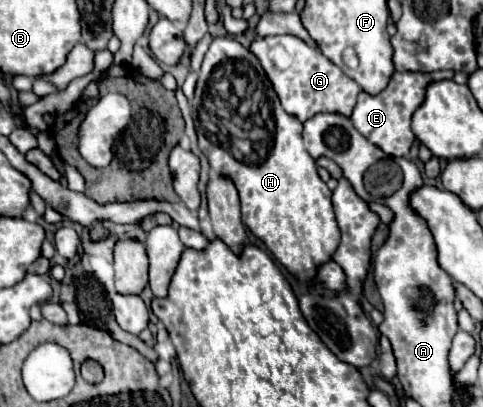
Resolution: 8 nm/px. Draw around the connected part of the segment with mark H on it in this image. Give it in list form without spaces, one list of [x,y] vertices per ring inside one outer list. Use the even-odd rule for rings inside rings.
[[[226,36],[226,38],[214,38],[214,40],[212,40],[212,44],[210,44],[210,48],[208,48],[206,56],[204,56],[204,62],[202,62],[200,74],[198,74],[198,84],[196,84],[196,96],[194,96],[194,100],[192,100],[192,112],[194,112],[192,116],[194,116],[194,120],[196,120],[194,124],[196,124],[196,132],[198,132],[198,146],[200,146],[202,154],[204,154],[206,158],[208,158],[208,162],[210,162],[210,168],[212,168],[212,170],[214,170],[214,172],[216,172],[218,176],[228,176],[228,178],[230,178],[230,180],[234,182],[236,190],[238,190],[238,196],[240,196],[240,206],[242,206],[242,222],[244,222],[244,224],[248,226],[248,230],[250,230],[250,232],[252,232],[252,234],[254,234],[256,238],[260,238],[260,240],[262,240],[262,242],[266,244],[266,248],[268,248],[268,250],[270,250],[270,252],[274,254],[274,258],[276,258],[276,260],[280,260],[280,264],[282,264],[282,266],[286,266],[286,268],[288,268],[288,272],[292,272],[292,274],[294,274],[294,276],[296,276],[298,280],[302,280],[304,284],[312,284],[312,278],[314,278],[314,274],[316,274],[316,268],[318,268],[318,266],[322,266],[322,262],[328,262],[328,260],[332,258],[332,254],[334,254],[334,250],[338,248],[338,242],[340,242],[340,230],[338,230],[338,224],[336,224],[336,218],[334,218],[334,210],[332,210],[332,200],[330,200],[330,198],[332,198],[332,192],[330,192],[330,190],[328,190],[328,186],[326,186],[326,184],[324,184],[324,182],[320,180],[320,176],[318,176],[318,172],[316,172],[316,162],[314,162],[314,158],[312,158],[312,156],[310,156],[310,154],[306,152],[306,148],[304,148],[304,142],[302,142],[302,122],[298,122],[298,118],[294,118],[294,116],[290,116],[290,114],[286,114],[286,112],[284,112],[284,108],[282,108],[282,104],[280,104],[280,100],[278,100],[278,96],[276,96],[276,92],[274,92],[274,88],[272,88],[272,84],[270,84],[268,76],[264,74],[264,70],[262,70],[260,62],[258,62],[258,58],[256,58],[254,54],[250,54],[250,50],[248,50],[246,46],[242,46],[242,44],[238,42],[238,40],[234,40],[232,36]],[[228,60],[230,60],[230,62],[234,62],[234,66],[236,66],[236,72],[238,72],[240,76],[246,76],[246,78],[248,78],[248,84],[250,84],[250,88],[246,88],[246,90],[252,90],[252,94],[250,94],[250,100],[252,100],[252,102],[250,102],[250,104],[256,104],[256,108],[250,108],[250,110],[248,110],[248,114],[246,114],[246,118],[242,120],[242,124],[234,124],[234,122],[230,122],[230,120],[228,120],[228,122],[222,122],[222,118],[220,118],[220,122],[218,122],[218,118],[214,118],[214,116],[210,116],[210,118],[208,118],[208,114],[212,114],[212,112],[210,112],[210,110],[206,110],[206,108],[204,108],[204,104],[202,104],[202,102],[204,102],[204,92],[208,90],[208,80],[212,78],[212,70],[214,70],[212,66],[222,66],[222,64],[224,64],[224,62],[228,62]]]

